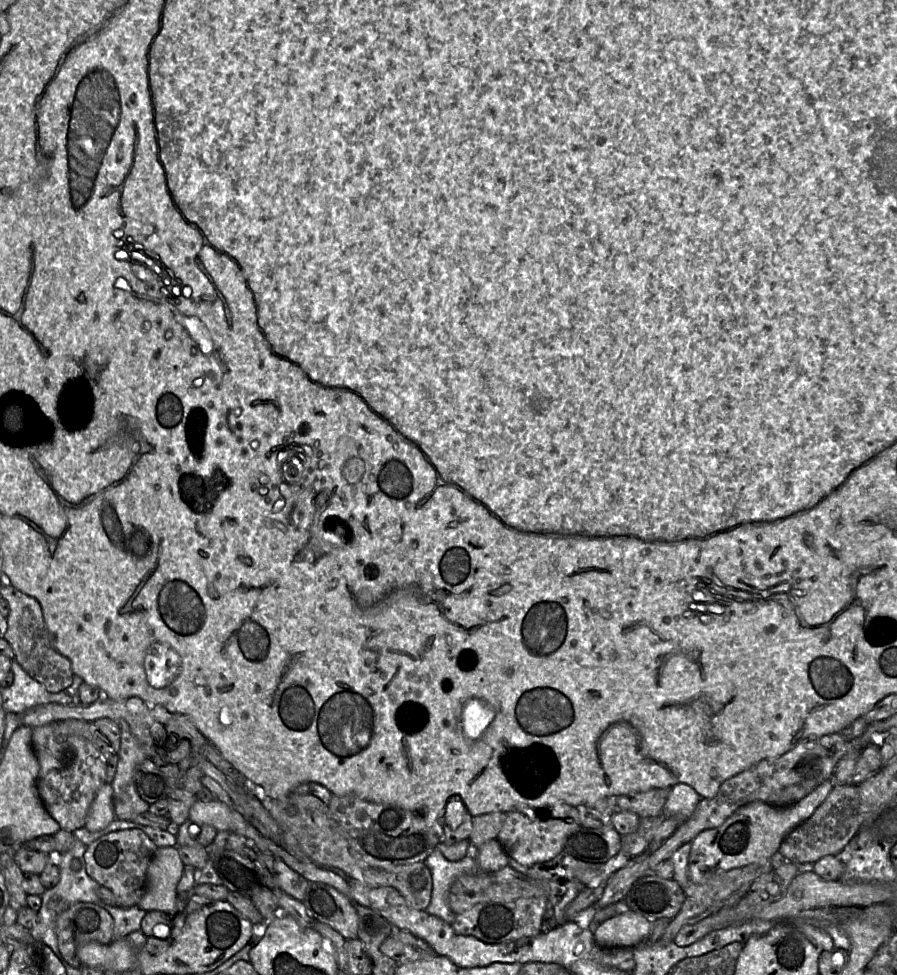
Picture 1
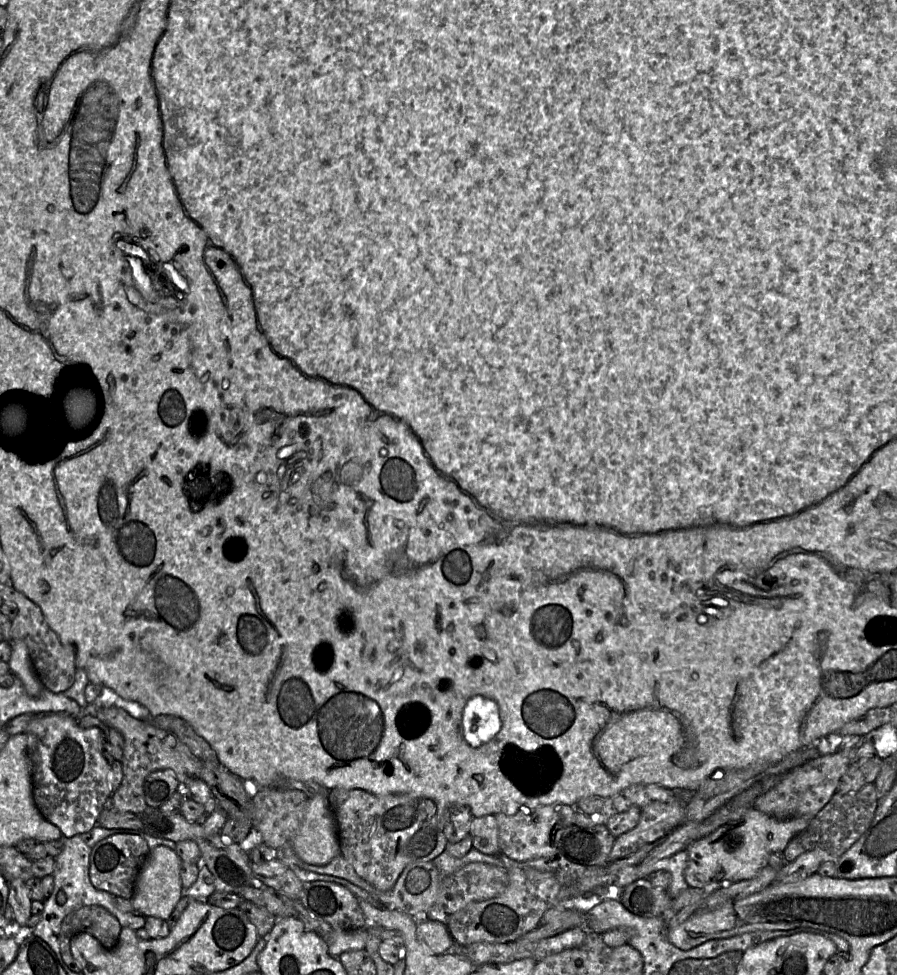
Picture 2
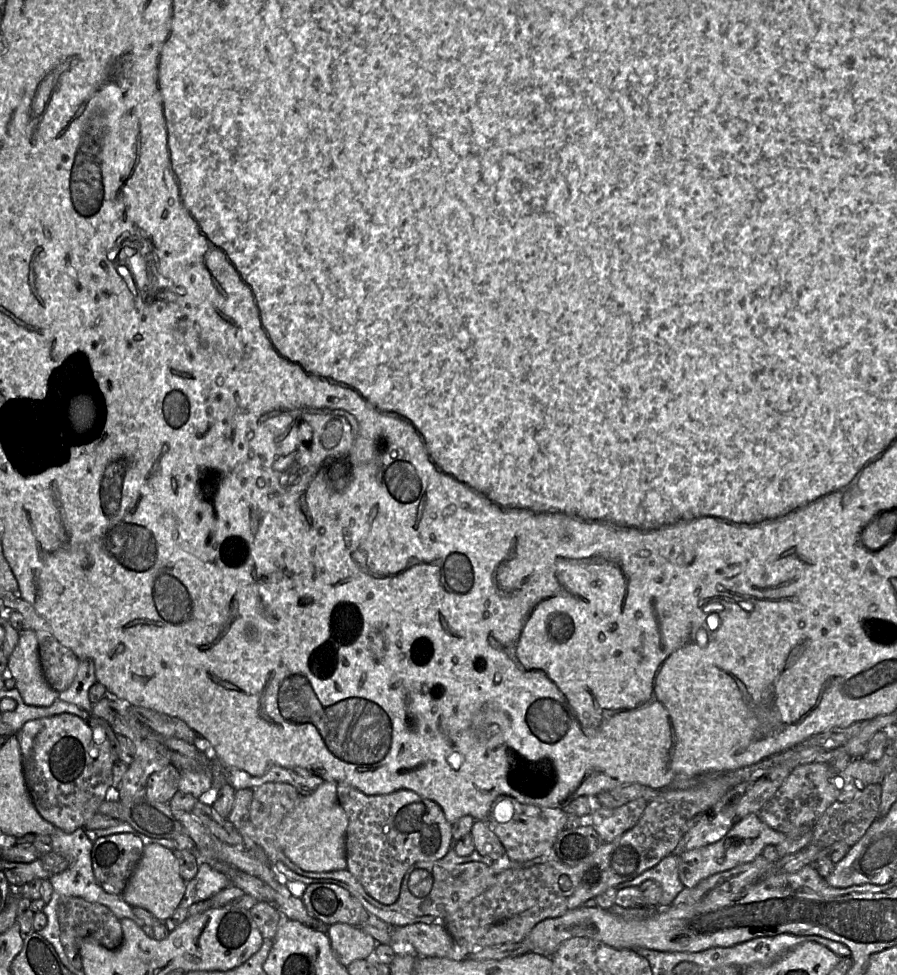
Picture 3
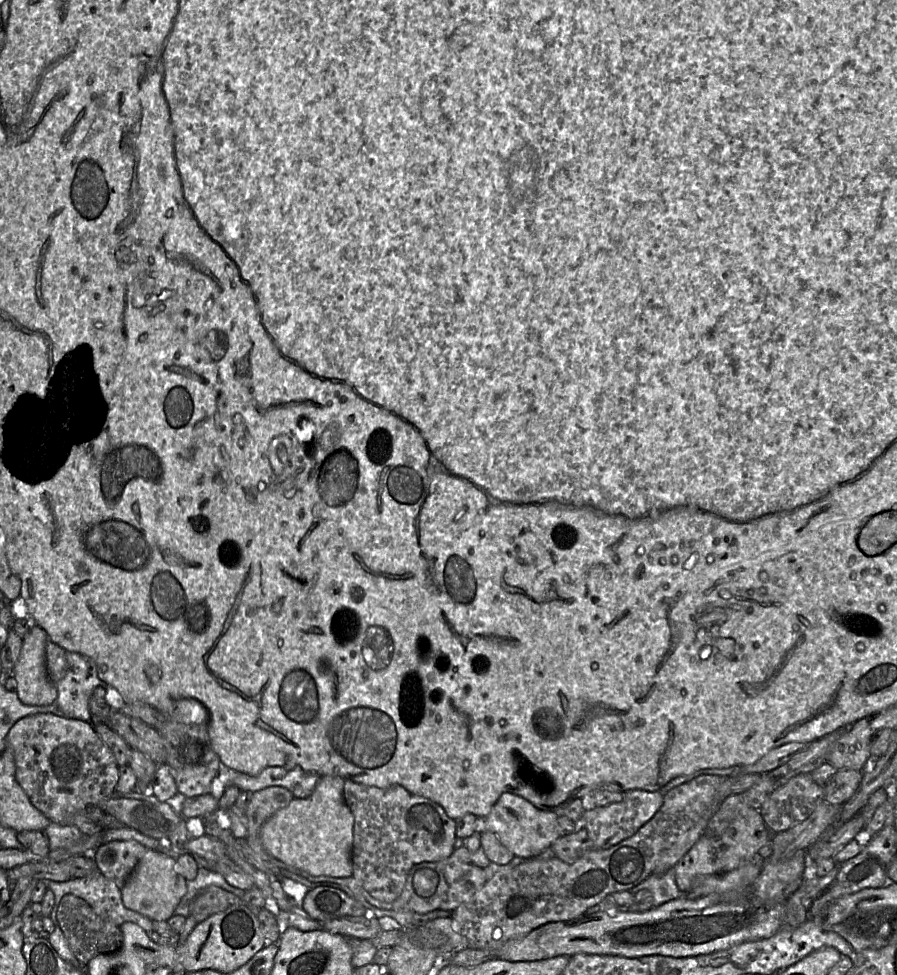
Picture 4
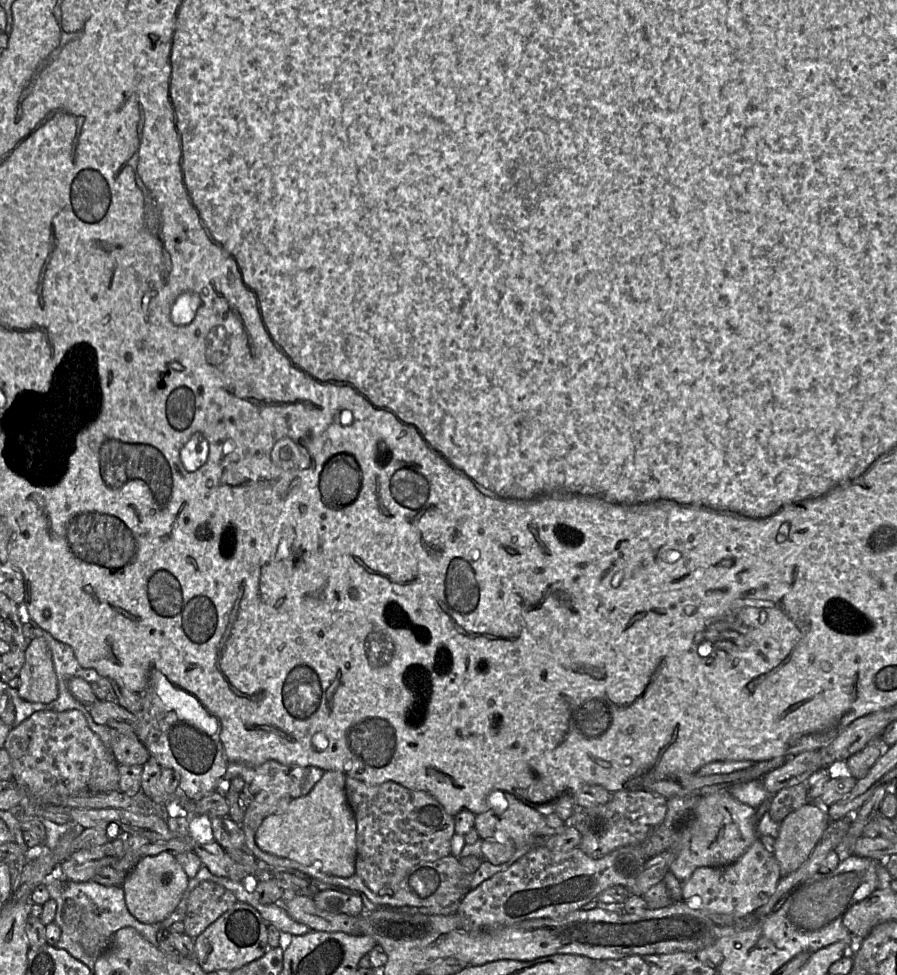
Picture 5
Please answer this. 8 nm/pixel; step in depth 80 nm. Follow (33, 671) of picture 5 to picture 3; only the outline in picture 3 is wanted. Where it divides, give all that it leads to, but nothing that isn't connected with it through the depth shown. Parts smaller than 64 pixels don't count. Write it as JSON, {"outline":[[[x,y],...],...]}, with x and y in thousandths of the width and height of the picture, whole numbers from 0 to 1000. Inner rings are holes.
{"outline":[[[36,646],[21,648],[20,661],[9,674],[8,692],[16,696],[30,723],[56,724],[65,716],[65,710],[55,704],[48,692],[42,655]]]}

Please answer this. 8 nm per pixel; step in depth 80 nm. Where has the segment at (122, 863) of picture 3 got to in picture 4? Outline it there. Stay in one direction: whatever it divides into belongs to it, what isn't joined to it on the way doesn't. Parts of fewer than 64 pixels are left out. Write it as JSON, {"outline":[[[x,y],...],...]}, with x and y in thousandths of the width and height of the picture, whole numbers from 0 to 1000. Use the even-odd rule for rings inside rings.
{"outline":[[[149,861],[111,866],[104,874],[109,892],[136,912],[164,870]]]}

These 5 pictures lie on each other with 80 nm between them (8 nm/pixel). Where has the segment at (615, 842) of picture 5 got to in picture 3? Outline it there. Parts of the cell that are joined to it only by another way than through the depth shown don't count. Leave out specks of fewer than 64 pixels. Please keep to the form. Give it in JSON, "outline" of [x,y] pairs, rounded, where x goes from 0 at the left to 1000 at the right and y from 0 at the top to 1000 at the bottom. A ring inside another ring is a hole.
{"outline":[[[716,818],[707,819],[688,829],[662,826],[652,839],[667,854],[672,865],[678,865],[703,850],[713,840],[722,823]]]}

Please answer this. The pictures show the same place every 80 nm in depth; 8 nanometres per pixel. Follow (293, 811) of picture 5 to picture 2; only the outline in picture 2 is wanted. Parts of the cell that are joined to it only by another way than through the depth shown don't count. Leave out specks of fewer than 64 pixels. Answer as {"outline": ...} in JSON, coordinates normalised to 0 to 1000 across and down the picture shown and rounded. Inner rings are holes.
{"outline":[[[365,813],[344,819],[339,840],[327,859],[331,878],[347,887],[362,887],[380,877],[377,853]]]}

